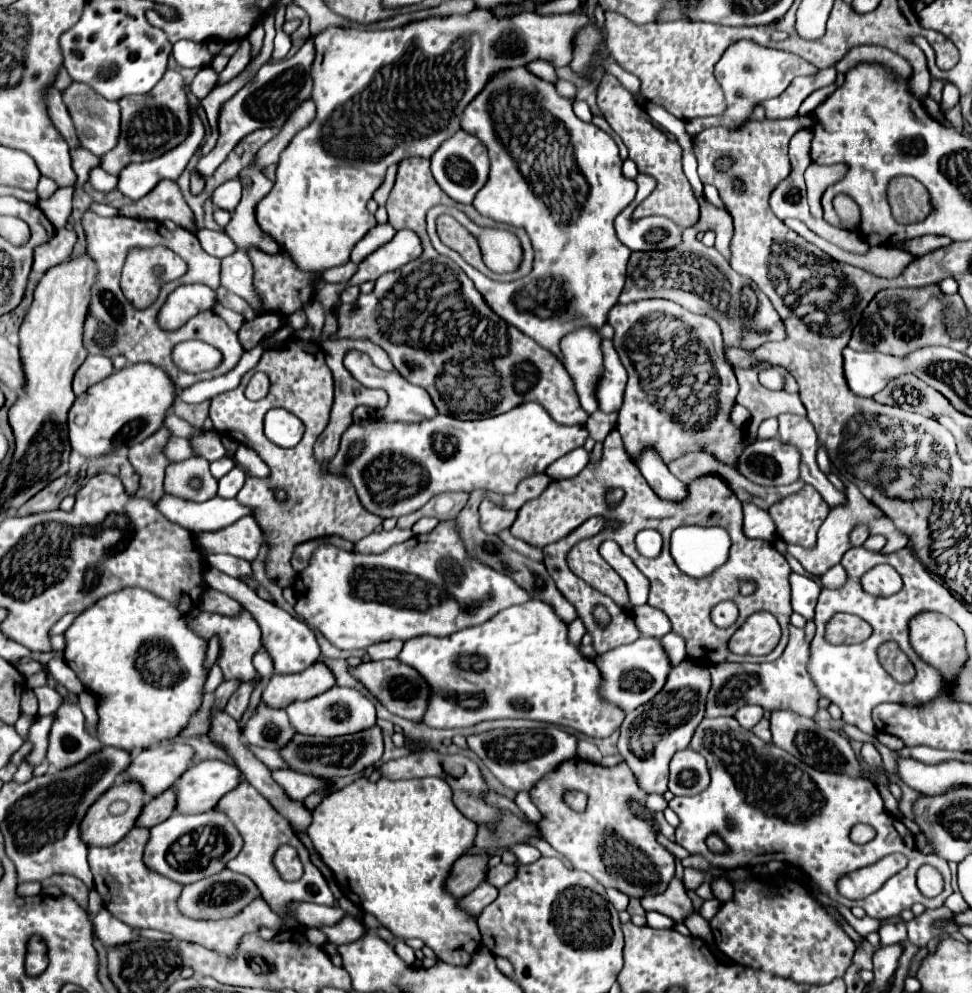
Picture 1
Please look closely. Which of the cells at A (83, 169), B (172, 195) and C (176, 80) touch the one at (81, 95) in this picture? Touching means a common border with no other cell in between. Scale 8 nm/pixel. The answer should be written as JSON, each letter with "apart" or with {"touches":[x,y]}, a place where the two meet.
{"A":{"touches":[90,151]},"B":"apart","C":{"touches":[120,131]}}

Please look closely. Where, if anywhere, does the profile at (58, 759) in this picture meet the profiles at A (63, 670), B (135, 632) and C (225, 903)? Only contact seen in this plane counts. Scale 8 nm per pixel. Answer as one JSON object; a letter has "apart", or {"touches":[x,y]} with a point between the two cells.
{"A":{"touches":[59,683]},"B":{"touches":[98,739]},"C":"apart"}

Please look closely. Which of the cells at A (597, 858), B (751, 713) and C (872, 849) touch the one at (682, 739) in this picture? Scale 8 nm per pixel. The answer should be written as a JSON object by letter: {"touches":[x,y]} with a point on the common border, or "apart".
{"A":{"touches":[636,777]},"B":"apart","C":{"touches":[694,732]}}

